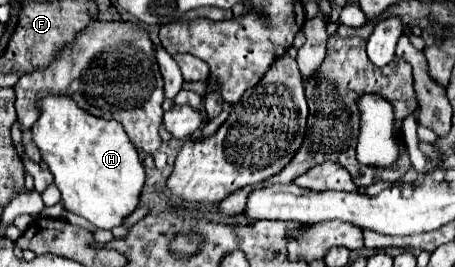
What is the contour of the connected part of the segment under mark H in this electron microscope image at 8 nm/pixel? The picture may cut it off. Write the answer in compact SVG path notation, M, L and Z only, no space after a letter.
M44 98L42 114L32 126L32 140L40 148L68 212L86 218L100 230L112 230L136 210L146 172L118 122L94 118L68 98Z

